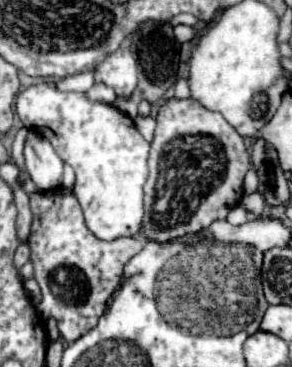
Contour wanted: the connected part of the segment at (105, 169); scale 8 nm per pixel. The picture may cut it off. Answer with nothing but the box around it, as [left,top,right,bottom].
[16,82,150,240]

